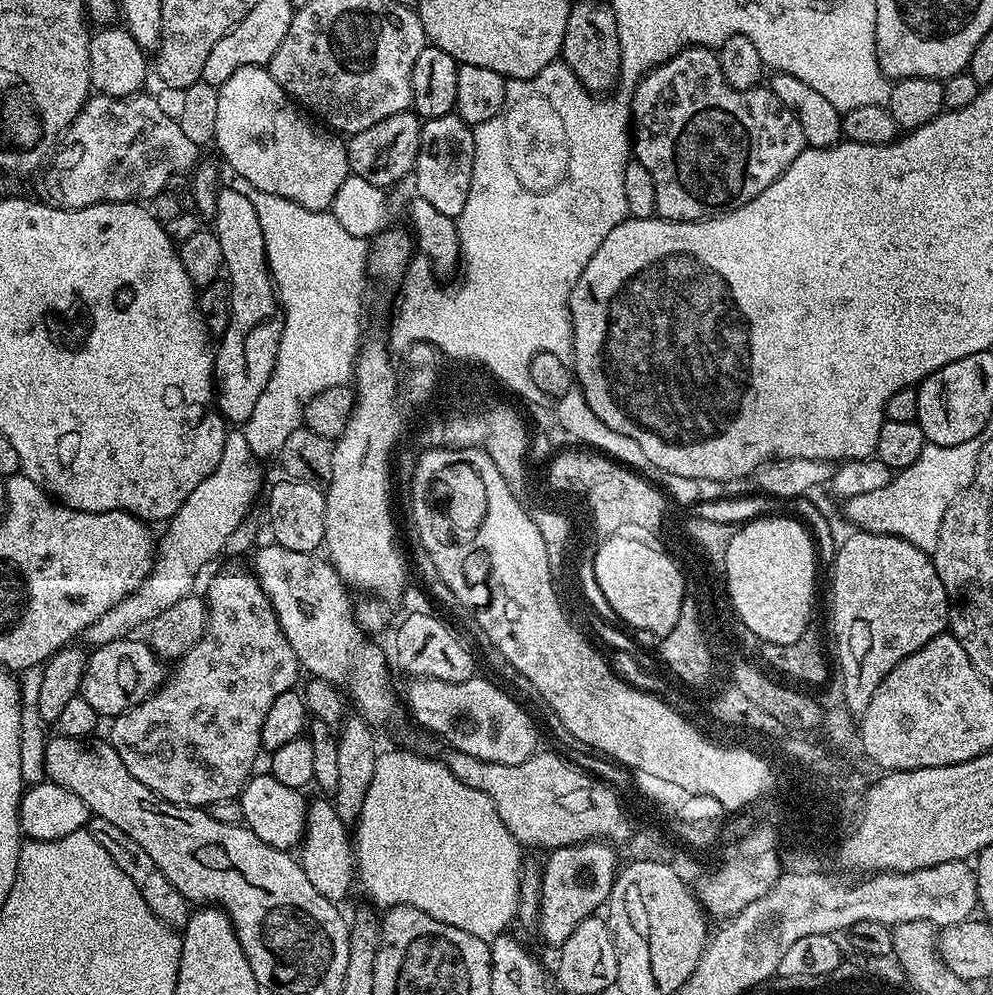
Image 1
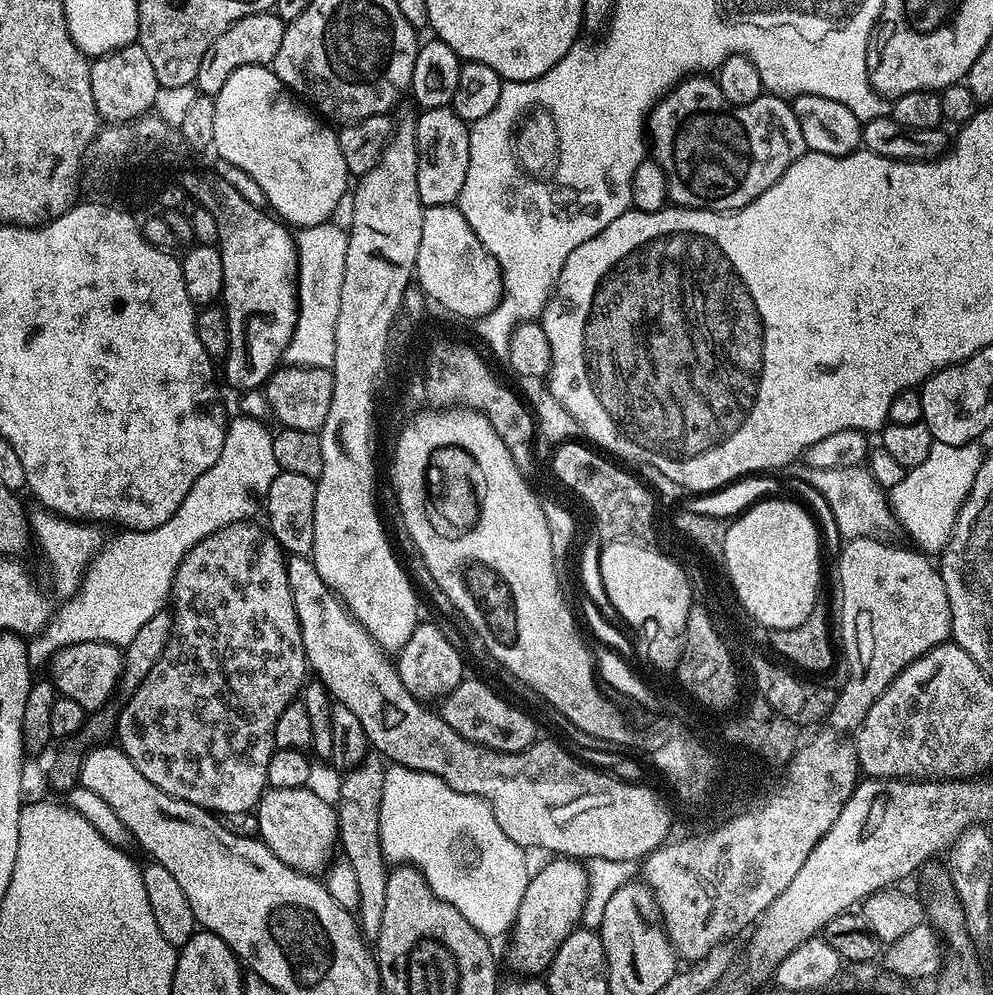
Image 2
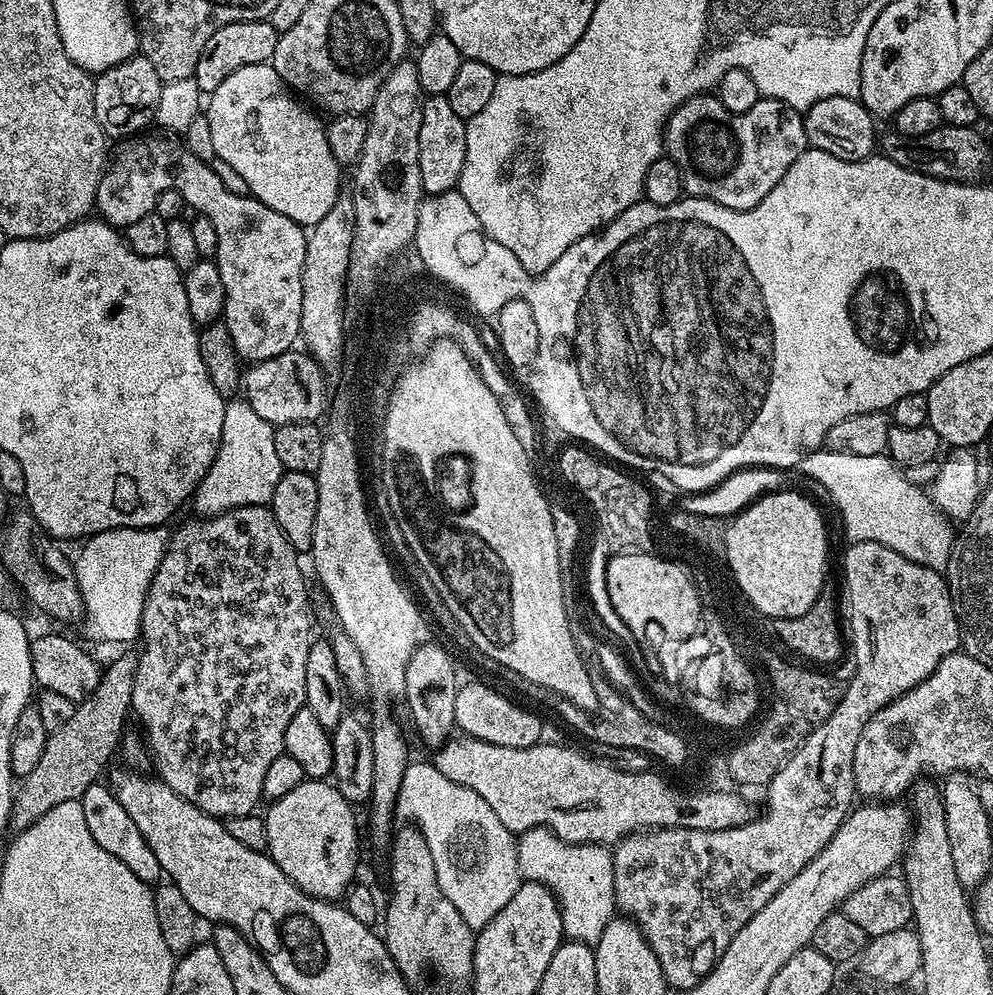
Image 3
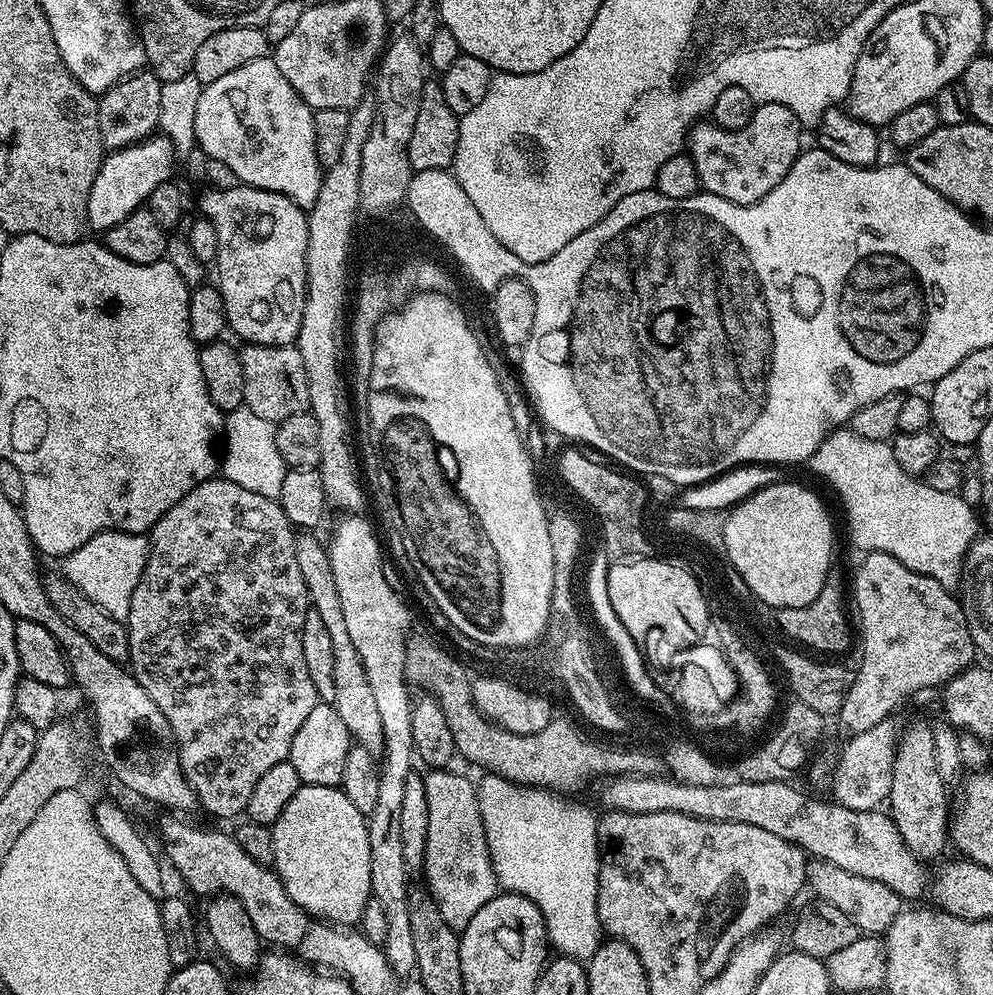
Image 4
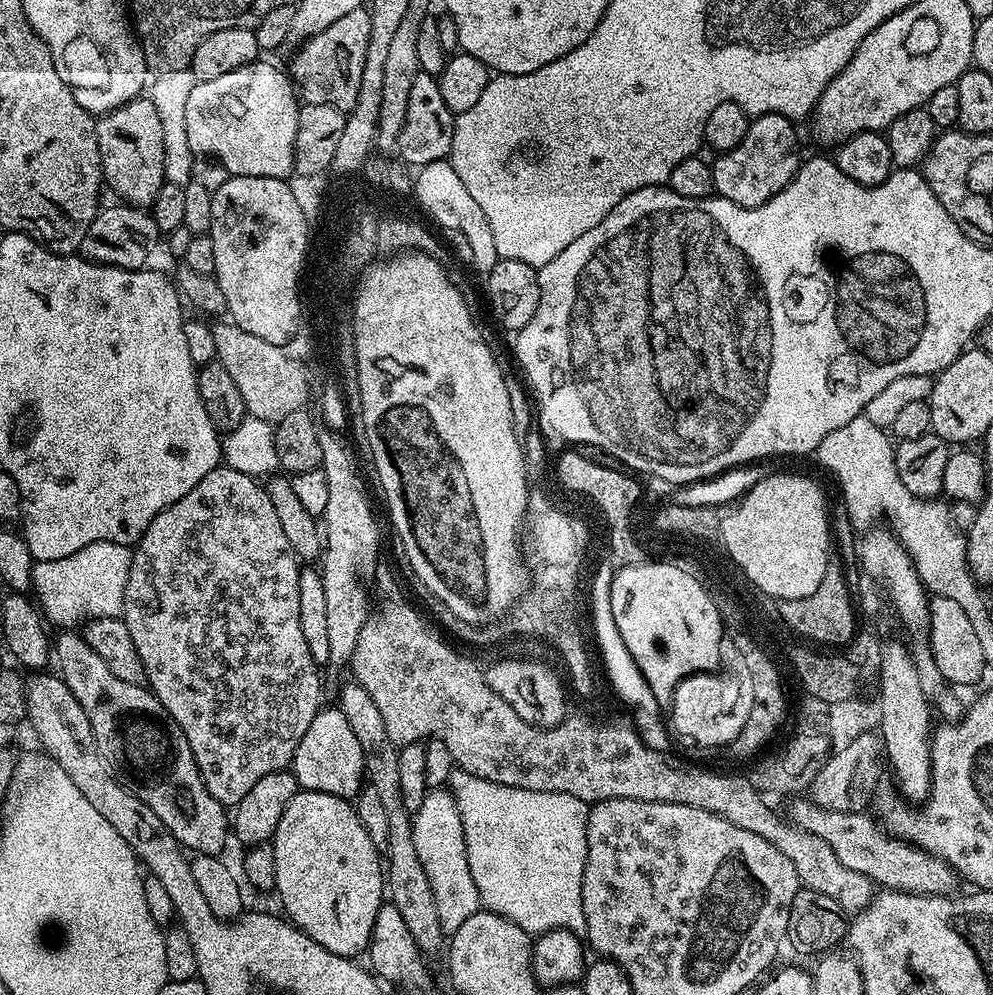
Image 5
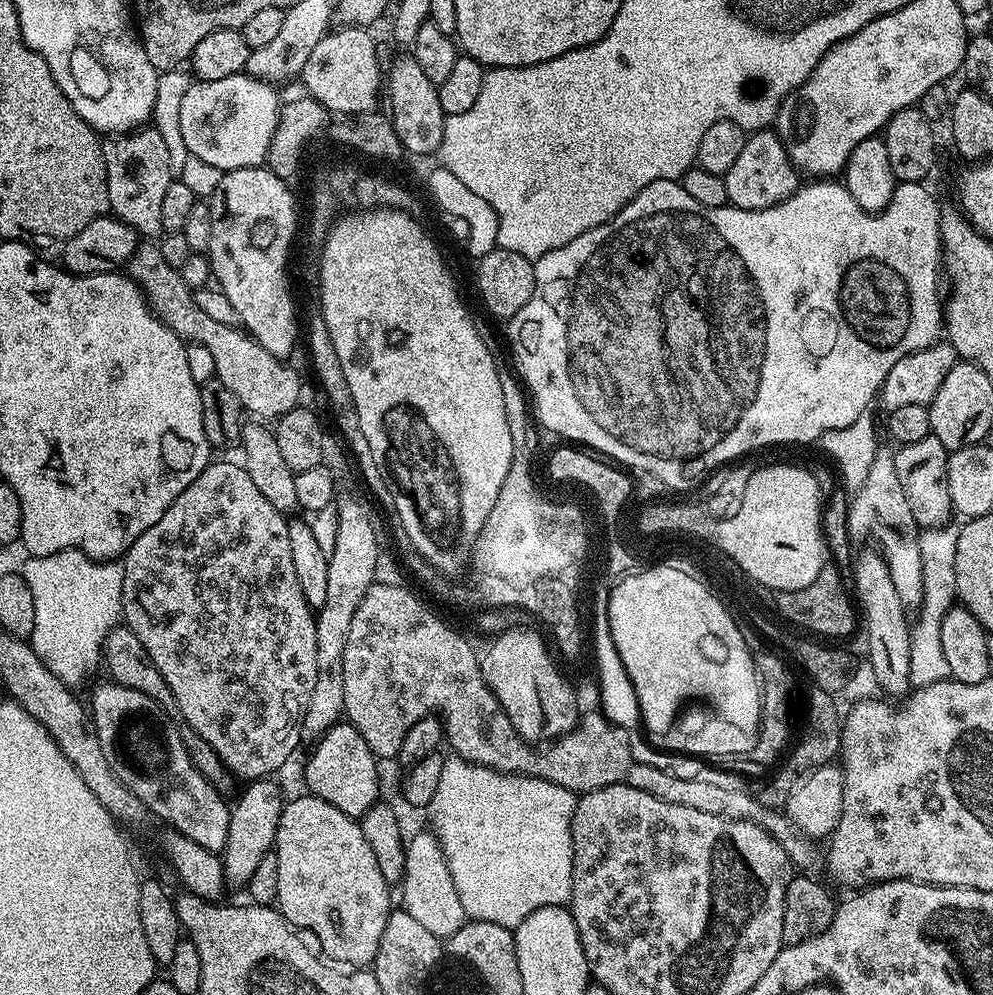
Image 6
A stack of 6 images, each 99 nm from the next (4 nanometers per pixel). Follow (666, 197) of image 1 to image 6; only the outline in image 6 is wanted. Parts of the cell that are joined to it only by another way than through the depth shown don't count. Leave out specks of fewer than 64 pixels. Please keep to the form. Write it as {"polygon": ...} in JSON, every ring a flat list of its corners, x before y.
{"polygon":[[772,130,753,132,748,136,742,154,738,154,734,166,723,175,726,182,728,204,747,212,766,210,786,202,801,187,802,176,790,162,786,146,782,146,779,136]]}

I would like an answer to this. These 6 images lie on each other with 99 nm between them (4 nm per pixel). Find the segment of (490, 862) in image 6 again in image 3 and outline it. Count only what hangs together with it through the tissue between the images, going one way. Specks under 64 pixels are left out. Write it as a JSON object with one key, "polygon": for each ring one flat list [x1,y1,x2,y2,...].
{"polygon":[[532,828,529,832,519,833,516,857,520,875,524,880,544,884,556,896,560,904,565,937,583,944,596,945,598,938,602,938,602,930,606,930,606,926,618,912,614,894,614,862,611,851,602,844,571,844,555,836,548,828]]}

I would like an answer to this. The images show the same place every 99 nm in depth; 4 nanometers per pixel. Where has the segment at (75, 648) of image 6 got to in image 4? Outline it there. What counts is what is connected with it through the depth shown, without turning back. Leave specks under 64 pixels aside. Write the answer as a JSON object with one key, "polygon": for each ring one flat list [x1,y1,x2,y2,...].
{"polygon":[[99,532,90,538,90,542,63,557,62,575,71,584,77,584,82,594,102,606,102,610,112,616,127,618,130,614,130,598,134,598,134,586,138,586,148,561,149,543,149,537,138,532]]}

